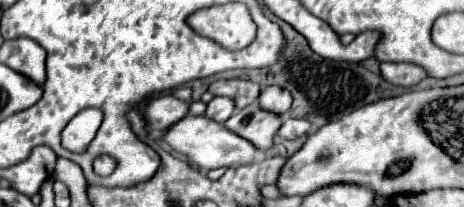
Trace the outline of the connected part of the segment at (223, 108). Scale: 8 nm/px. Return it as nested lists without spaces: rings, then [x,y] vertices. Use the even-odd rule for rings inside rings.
[[[213,98],[211,102],[207,102],[207,110],[205,110],[205,116],[215,120],[215,122],[225,122],[235,110],[235,104],[231,100],[225,100],[225,98]]]

